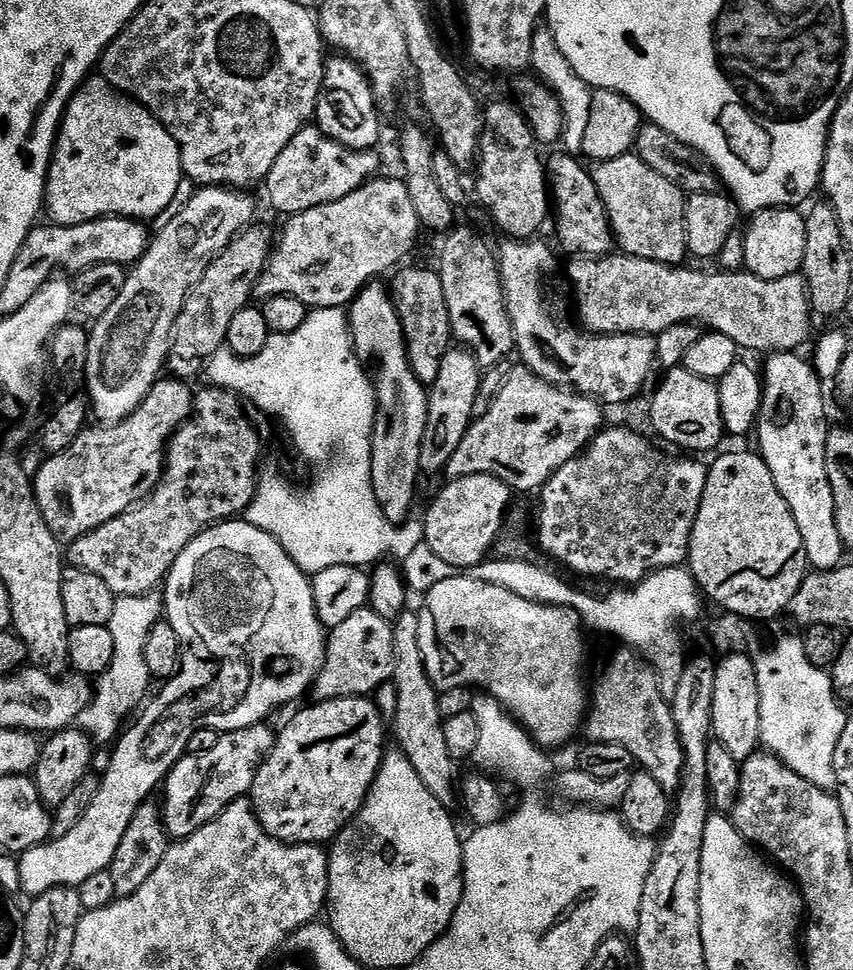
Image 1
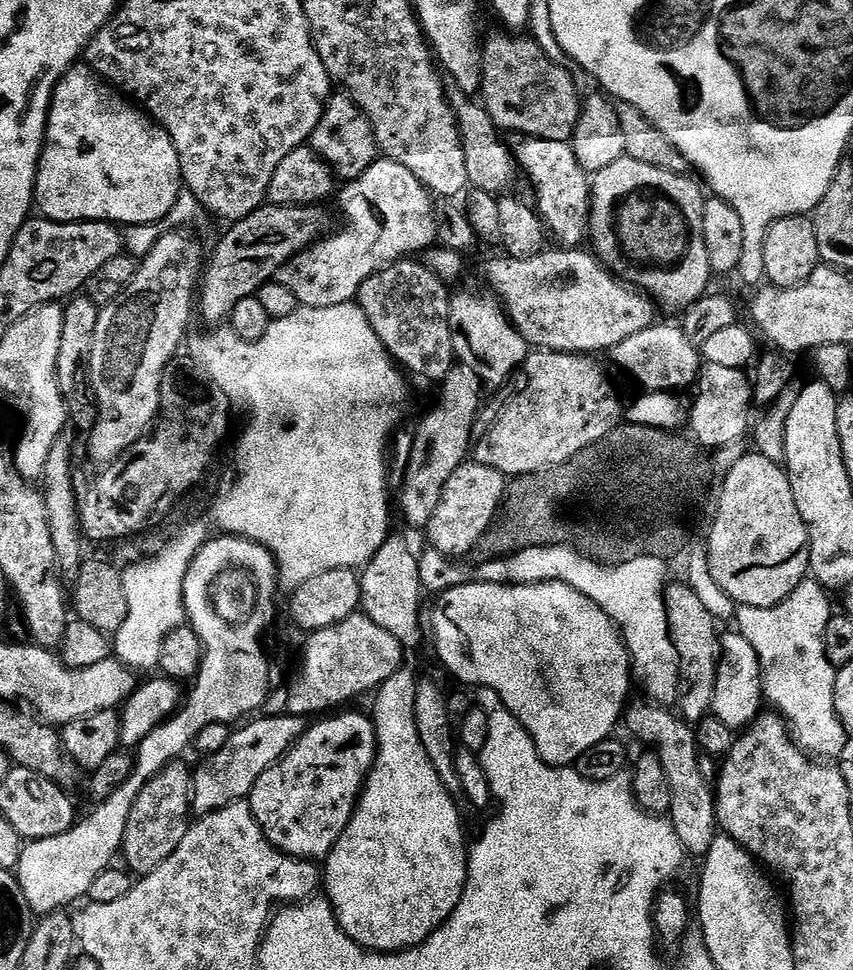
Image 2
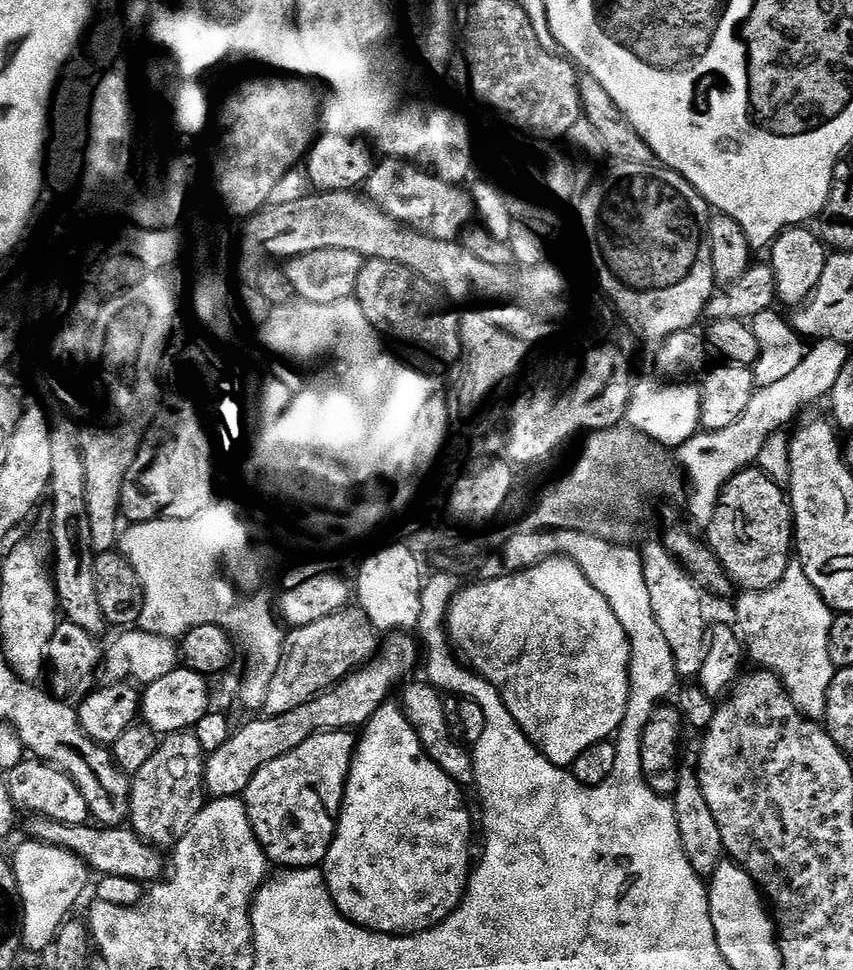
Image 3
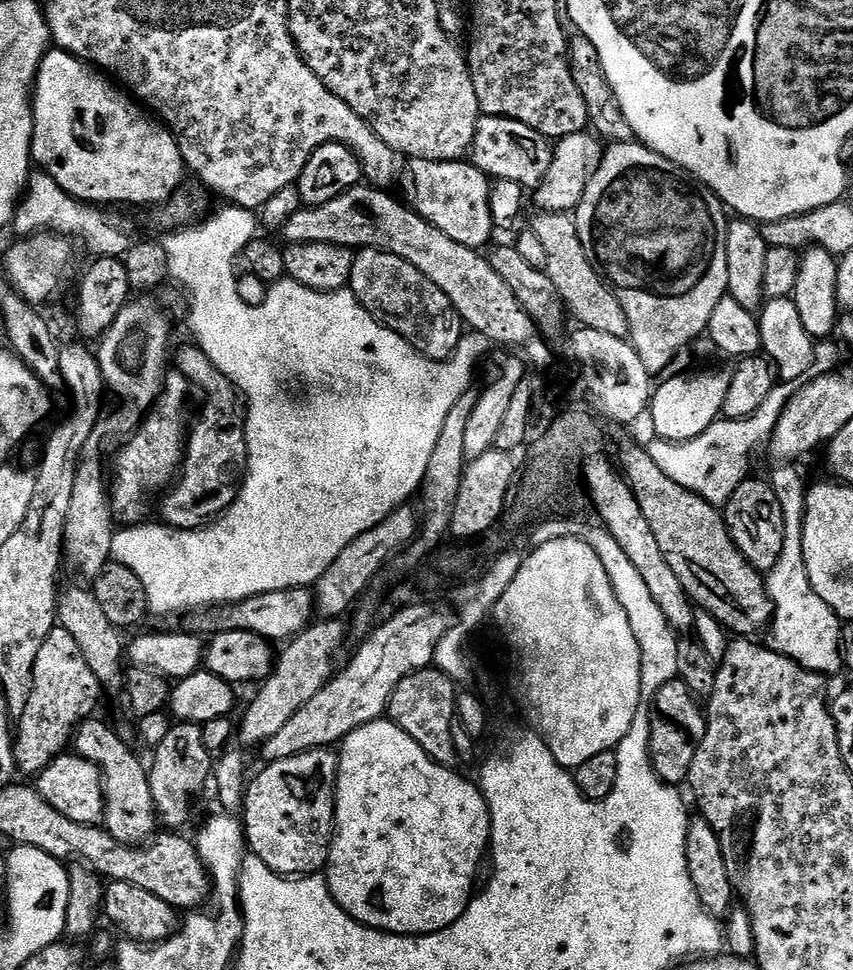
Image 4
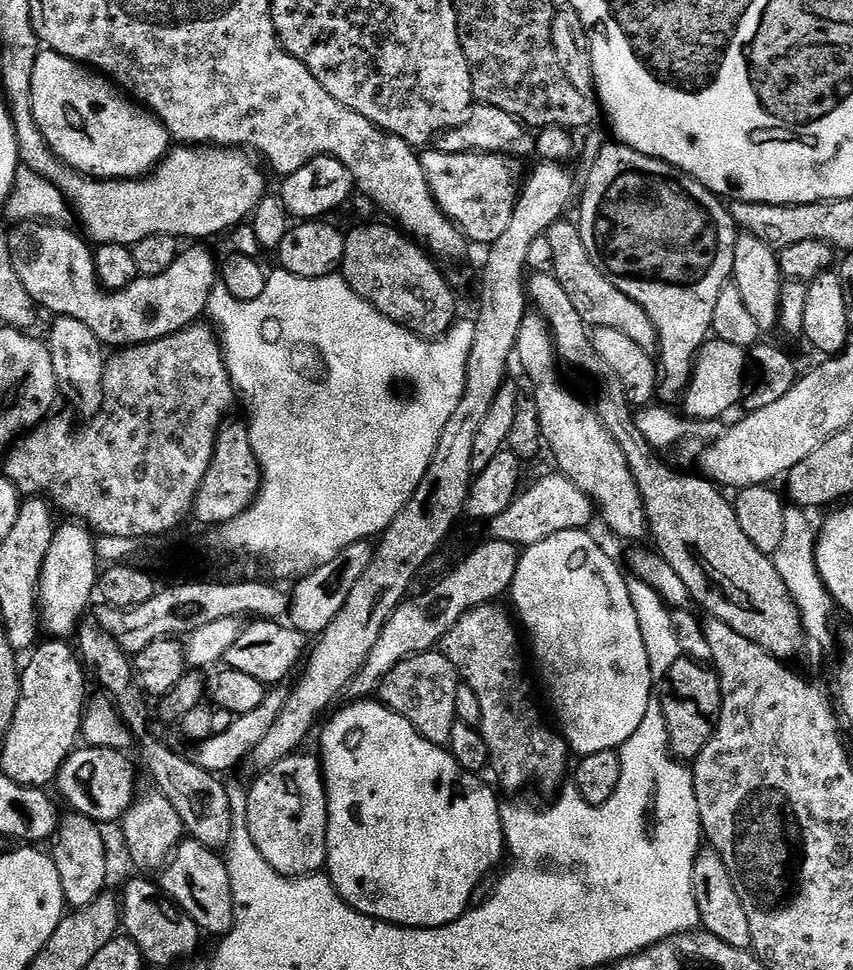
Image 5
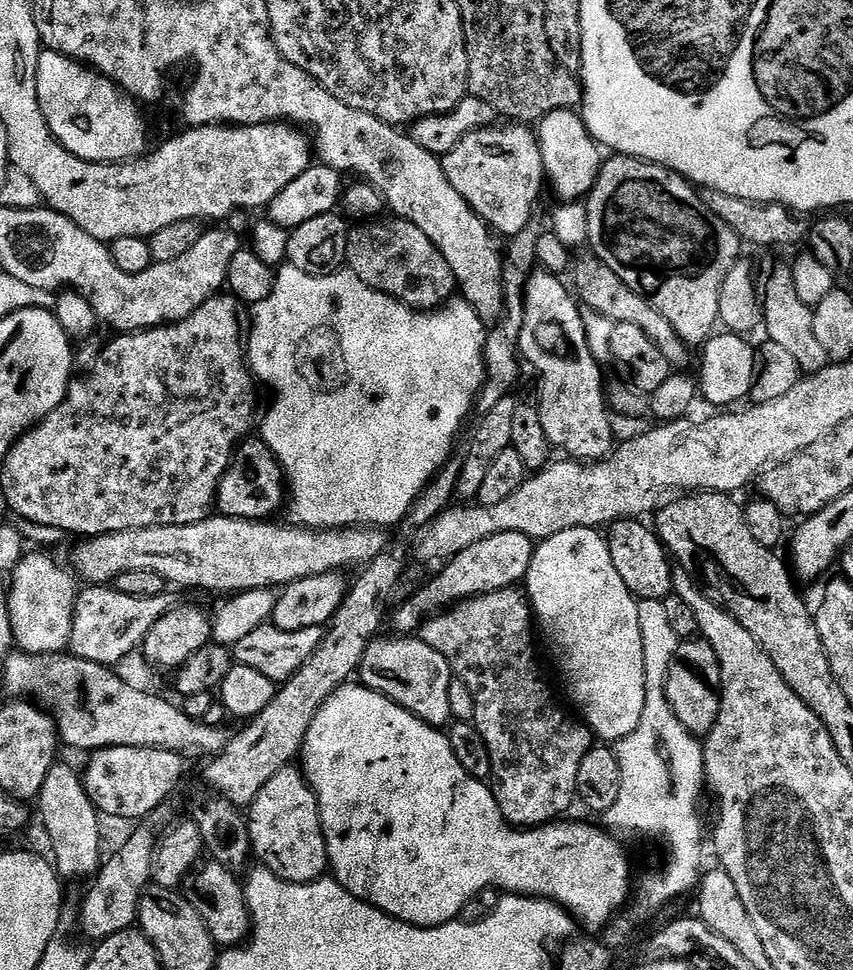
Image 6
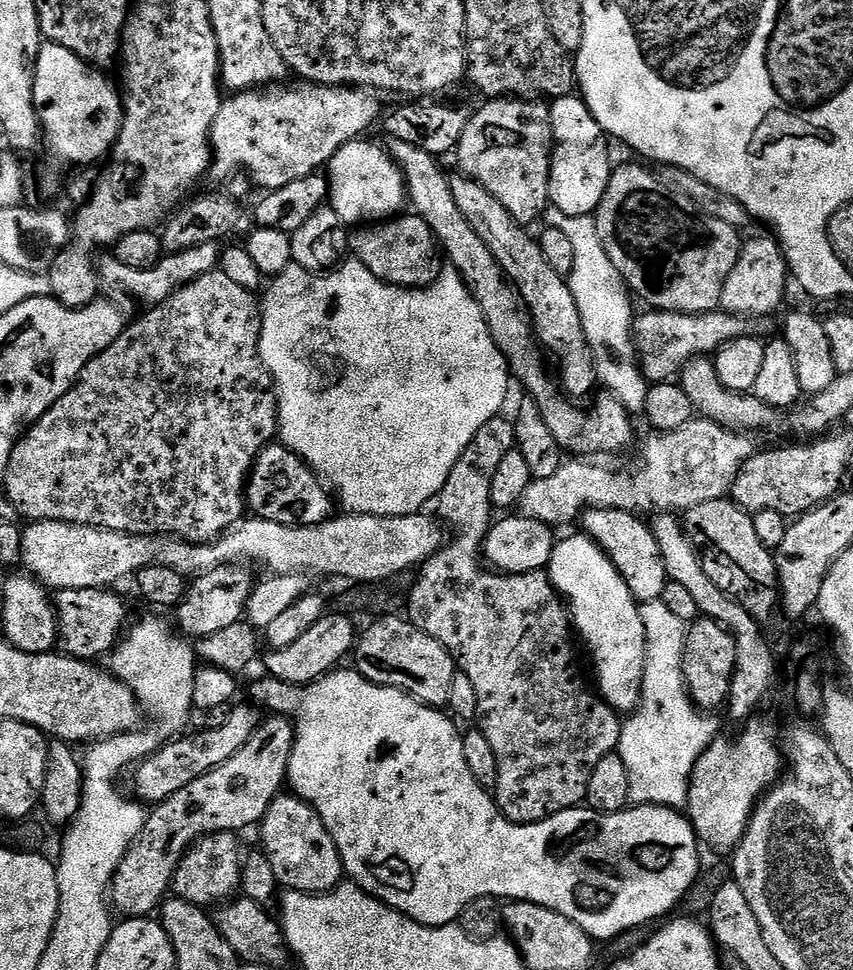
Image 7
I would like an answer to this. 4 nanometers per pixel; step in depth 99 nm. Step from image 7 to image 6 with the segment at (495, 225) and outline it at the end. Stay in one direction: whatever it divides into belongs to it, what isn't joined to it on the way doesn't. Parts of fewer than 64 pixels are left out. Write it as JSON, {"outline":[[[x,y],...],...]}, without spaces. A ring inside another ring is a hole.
{"outline":[[[543,270],[533,271],[528,276],[524,285],[524,321],[519,355],[526,361],[527,367],[528,364],[532,367],[532,372],[536,375],[534,403],[542,418],[542,430],[546,430],[549,444],[553,449],[560,451],[561,448],[565,457],[577,462],[599,462],[605,459],[614,447],[613,417],[610,415],[606,391],[604,392],[604,382],[600,378],[602,365],[590,352],[581,305],[570,291],[569,285],[565,281],[564,285],[560,280],[562,279],[559,275]]]}

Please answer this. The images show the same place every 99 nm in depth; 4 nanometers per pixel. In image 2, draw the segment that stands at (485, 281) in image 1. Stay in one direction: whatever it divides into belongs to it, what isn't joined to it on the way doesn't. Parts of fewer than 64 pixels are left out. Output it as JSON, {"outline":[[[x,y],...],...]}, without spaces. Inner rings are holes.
{"outline":[[[460,292],[451,297],[448,302],[448,317],[450,318],[450,334],[454,342],[456,359],[463,367],[472,368],[478,374],[481,385],[500,388],[512,376],[515,368],[519,369],[528,356],[530,345],[526,338],[517,330],[508,319],[499,300],[491,295],[483,296],[480,292]]]}

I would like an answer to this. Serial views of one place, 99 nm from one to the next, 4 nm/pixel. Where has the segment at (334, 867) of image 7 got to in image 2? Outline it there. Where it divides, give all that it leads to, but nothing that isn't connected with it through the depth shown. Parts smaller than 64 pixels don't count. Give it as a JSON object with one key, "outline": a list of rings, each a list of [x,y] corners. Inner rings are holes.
{"outline":[[[352,710],[309,723],[288,754],[257,778],[252,791],[252,813],[265,838],[296,860],[320,862],[332,853],[376,760],[375,723],[360,712],[348,711]]]}

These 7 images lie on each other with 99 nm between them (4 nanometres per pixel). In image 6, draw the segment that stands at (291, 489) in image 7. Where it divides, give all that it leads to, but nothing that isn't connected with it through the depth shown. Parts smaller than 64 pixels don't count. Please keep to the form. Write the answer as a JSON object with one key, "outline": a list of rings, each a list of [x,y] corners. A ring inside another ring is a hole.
{"outline":[[[248,438],[239,445],[234,456],[234,466],[226,470],[216,491],[215,511],[221,516],[239,520],[267,521],[286,504],[286,481],[280,471],[276,456],[259,438]]]}

